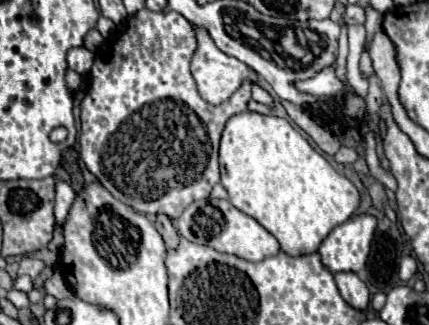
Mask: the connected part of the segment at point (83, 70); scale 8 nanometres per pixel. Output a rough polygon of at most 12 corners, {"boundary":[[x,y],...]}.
{"boundary":[[84,46],[66,54],[70,70],[88,74],[94,54]]}

